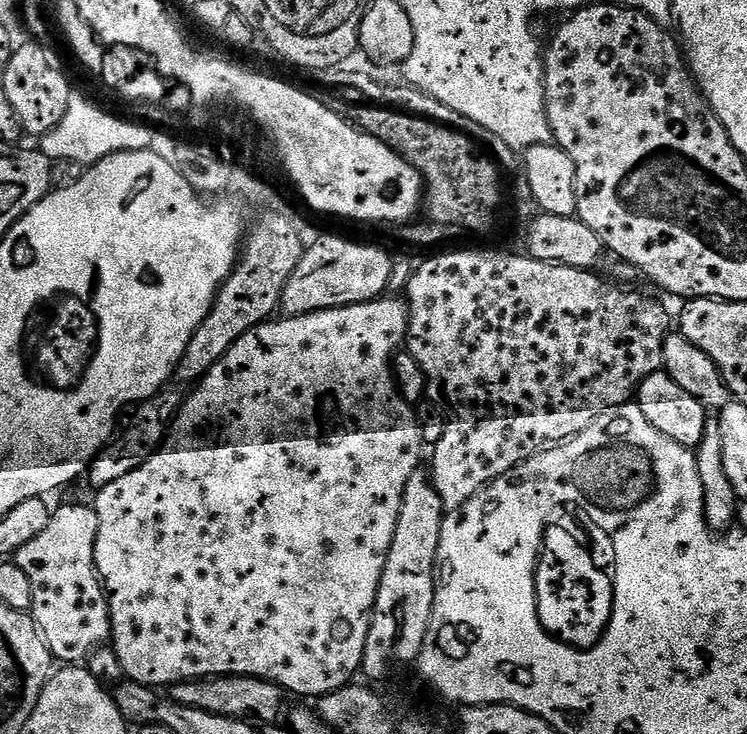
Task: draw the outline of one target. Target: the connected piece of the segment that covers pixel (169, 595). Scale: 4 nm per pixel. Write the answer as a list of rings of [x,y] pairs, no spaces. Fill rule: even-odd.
[[[381,298],[345,308],[318,310],[301,316],[276,319],[269,319],[256,328],[250,329],[246,334],[242,334],[242,338],[238,338],[238,342],[230,346],[228,353],[205,374],[203,380],[191,389],[193,392],[181,403],[180,411],[176,413],[170,425],[170,431],[167,433],[163,447],[157,450],[142,466],[138,466],[138,470],[126,474],[126,478],[118,478],[118,482],[110,482],[110,486],[99,489],[95,493],[94,507],[98,514],[98,538],[94,546],[94,558],[96,559],[96,574],[100,577],[101,585],[108,597],[108,613],[112,623],[110,647],[117,654],[123,675],[127,679],[138,681],[139,684],[171,686],[179,684],[182,680],[203,680],[210,676],[257,676],[259,680],[268,680],[272,684],[277,684],[278,687],[284,689],[285,693],[292,695],[293,692],[296,696],[319,698],[336,692],[340,688],[348,687],[353,683],[355,676],[352,675],[361,671],[364,662],[364,647],[368,641],[368,630],[372,626],[372,608],[376,604],[378,586],[382,582],[382,570],[386,566],[388,551],[394,542],[394,530],[398,526],[402,494],[406,490],[406,482],[410,482],[410,474],[414,474],[421,467],[420,424],[416,420],[413,405],[404,400],[393,375],[393,357],[405,343],[408,334],[408,305],[400,298]]]

